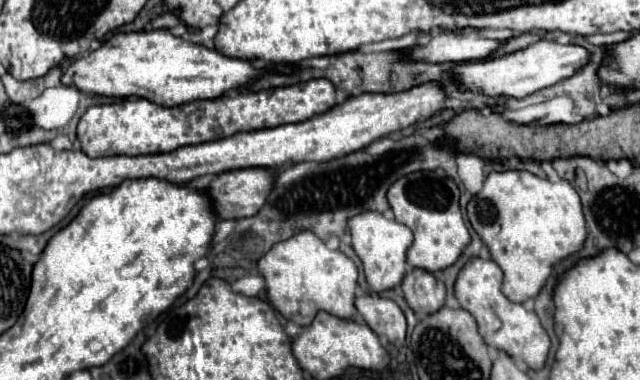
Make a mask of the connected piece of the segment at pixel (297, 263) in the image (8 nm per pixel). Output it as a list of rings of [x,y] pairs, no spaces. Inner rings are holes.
[[[303,230],[293,238],[275,244],[259,262],[257,262],[265,282],[271,304],[291,322],[299,326],[309,326],[317,312],[335,314],[343,320],[353,320],[355,310],[355,290],[359,270],[351,258],[339,250],[329,250],[325,242]]]

